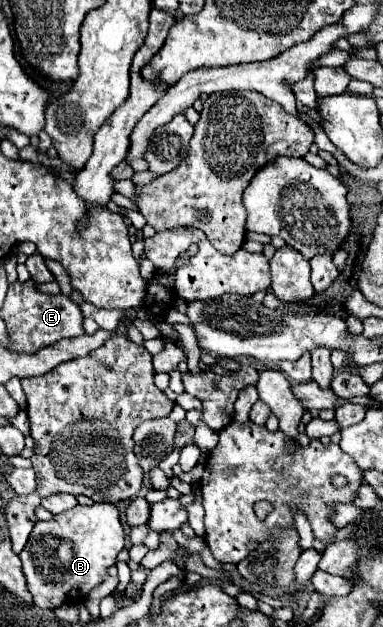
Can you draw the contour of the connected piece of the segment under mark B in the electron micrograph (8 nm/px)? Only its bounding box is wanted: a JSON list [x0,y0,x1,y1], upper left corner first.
[19,503,125,609]

